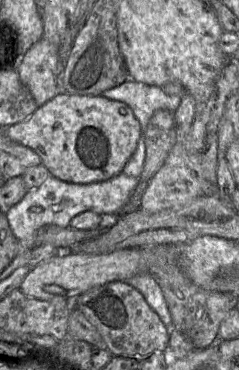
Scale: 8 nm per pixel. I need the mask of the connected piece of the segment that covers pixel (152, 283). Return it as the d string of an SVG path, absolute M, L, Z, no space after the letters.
M138 274L125 281L137 289L145 298L148 305L158 314L167 328L167 333L175 330L171 315L164 298L163 292L155 278L151 274Z

